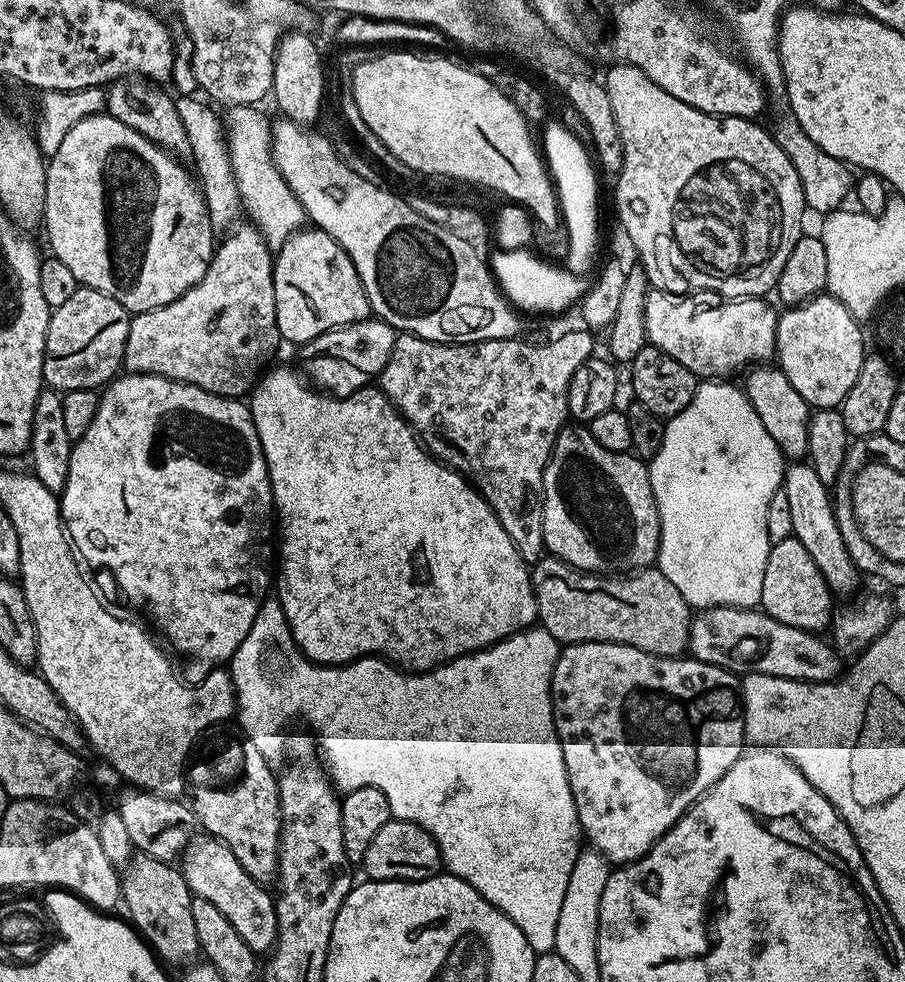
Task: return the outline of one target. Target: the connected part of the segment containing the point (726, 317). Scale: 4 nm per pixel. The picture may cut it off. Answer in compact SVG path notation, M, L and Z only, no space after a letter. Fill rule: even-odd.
M649 287L644 307L646 334L651 347L670 354L670 358L683 360L686 370L693 372L697 378L728 378L731 372L743 373L749 365L756 366L775 357L778 312L767 304L767 299L755 296L728 298L720 302L724 304L716 304L713 308L695 308L684 299L688 298L683 292L667 292Z

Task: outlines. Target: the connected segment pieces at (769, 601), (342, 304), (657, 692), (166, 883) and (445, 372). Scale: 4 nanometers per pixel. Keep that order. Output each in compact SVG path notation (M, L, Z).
M795 536L773 544L766 558L766 570L762 574L762 594L759 607L778 622L798 630L820 634L829 627L832 616L829 608L834 600L833 593L828 591L828 583L822 578L814 558L806 551L806 546L798 542Z
M305 226L294 233L284 244L281 244L274 256L272 266L274 282L274 306L276 321L281 341L292 344L308 344L319 336L327 337L335 328L346 327L350 323L358 323L373 315L370 302L364 293L362 282L358 278L358 270L354 270L354 262L342 250L342 246L330 234L315 226Z
M578 642L577 644L566 644L561 647L560 657L552 671L552 727L556 729L556 737L562 746L562 758L566 762L566 774L568 775L568 781L570 782L570 794L574 794L574 806L578 810L580 831L586 837L587 843L588 840L592 843L589 845L591 845L595 851L602 853L609 862L616 866L633 864L635 860L643 858L644 855L646 855L646 853L649 852L652 847L681 820L681 818L683 818L688 807L696 803L696 801L701 800L702 797L714 786L714 782L718 782L718 778L722 778L722 774L726 774L726 770L730 770L730 766L734 766L734 762L738 762L738 758L744 755L746 751L744 709L742 707L742 692L738 687L737 673L728 671L725 668L720 668L718 665L710 665L693 658L681 658L680 656L655 656L646 650L638 650L634 646L611 644L610 642Z
M137 855L122 872L122 904L128 907L127 919L133 920L131 923L135 931L165 965L188 966L197 959L200 943L198 930L194 930L192 892L188 889L183 871L174 867L156 857Z
M588 330L584 332L564 332L545 344L531 344L525 338L513 338L511 340L483 340L477 344L439 344L423 340L417 336L407 334L397 335L393 352L378 375L378 386L388 396L388 401L397 408L400 415L410 427L416 431L416 437L420 443L436 457L442 464L447 464L460 473L477 492L483 496L484 501L494 510L498 522L502 522L502 530L510 534L510 542L514 542L514 550L523 558L525 564L535 566L540 563L545 555L544 535L542 534L542 510L544 509L544 471L548 465L548 459L552 456L552 447L556 439L560 437L560 431L564 428L568 415L568 387L570 378L574 378L574 370L582 366L582 362L593 359L592 336Z

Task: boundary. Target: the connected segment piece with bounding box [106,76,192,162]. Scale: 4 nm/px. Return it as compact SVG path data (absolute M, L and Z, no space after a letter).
M126 76L122 80L111 81L106 88L107 115L118 118L118 122L126 122L130 130L138 130L150 142L159 148L165 148L171 156L184 162L191 157L190 138L186 134L186 126L182 126L182 118L178 118L173 93L163 92L161 85L154 80L145 80L142 76Z

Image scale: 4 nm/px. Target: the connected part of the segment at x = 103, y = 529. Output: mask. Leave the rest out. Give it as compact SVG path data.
M137 372L131 374L117 375L116 379L111 384L103 389L100 396L100 405L98 406L98 414L94 414L94 422L90 422L90 430L86 430L86 434L82 434L80 440L75 441L72 446L72 453L70 454L70 474L66 478L66 486L64 487L62 495L59 497L60 502L60 519L66 522L66 535L75 551L78 553L79 559L85 565L89 564L92 568L105 568L106 571L112 572L112 576L116 579L118 587L124 591L124 596L132 604L137 604L140 608L145 608L150 615L156 619L155 631L161 637L165 636L178 651L184 656L189 656L192 661L188 664L187 679L192 682L199 682L213 671L217 666L223 662L231 661L232 656L238 650L238 646L242 642L242 638L246 638L246 634L250 630L250 626L254 622L254 618L258 614L260 604L265 600L270 592L270 576L268 580L268 567L273 567L274 564L274 548L267 544L267 540L274 536L274 505L272 502L272 483L268 477L268 463L264 457L262 450L262 442L258 438L258 430L252 421L252 414L249 405L243 399L233 398L230 396L219 396L213 392L202 390L193 384L183 384L177 380L170 378L162 378L161 376L151 376L150 374L138 374Z

